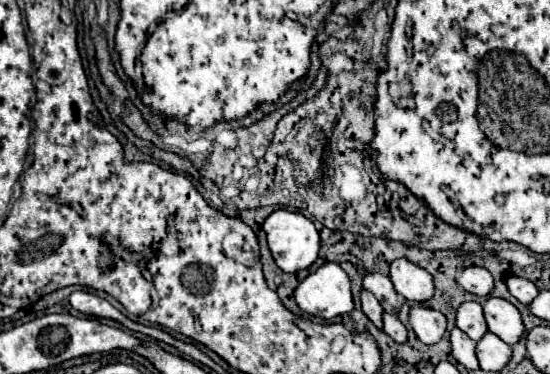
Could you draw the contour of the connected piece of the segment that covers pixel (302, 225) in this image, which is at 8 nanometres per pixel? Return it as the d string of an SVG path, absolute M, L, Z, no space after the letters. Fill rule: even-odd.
M277 209L263 221L263 231L267 235L267 245L269 245L269 251L275 259L275 263L285 273L295 273L295 271L307 269L317 259L319 231L305 215L295 213L295 211L287 211L287 209Z

